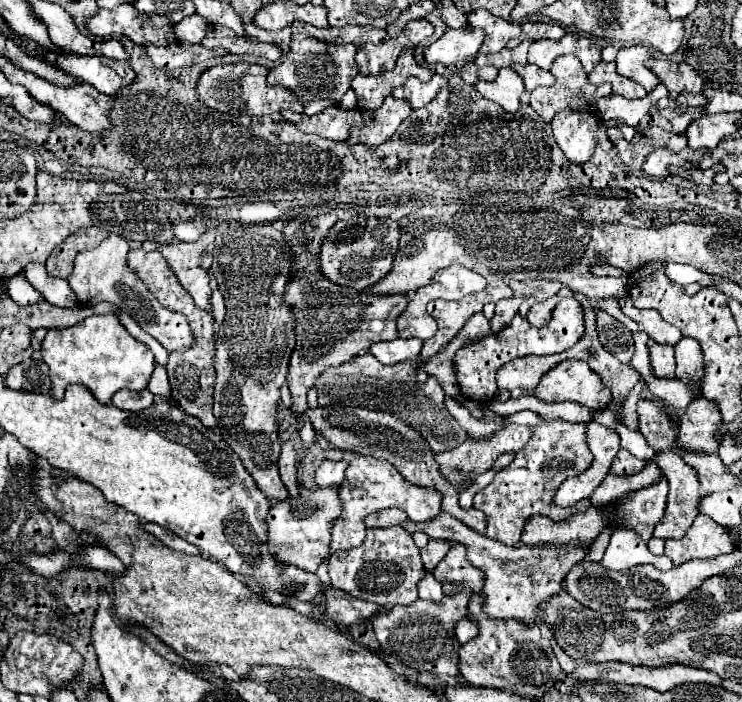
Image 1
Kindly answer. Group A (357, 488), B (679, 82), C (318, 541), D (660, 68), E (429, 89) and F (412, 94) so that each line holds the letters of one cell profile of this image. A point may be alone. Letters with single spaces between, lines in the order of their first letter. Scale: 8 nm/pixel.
A
B D
C
E F

